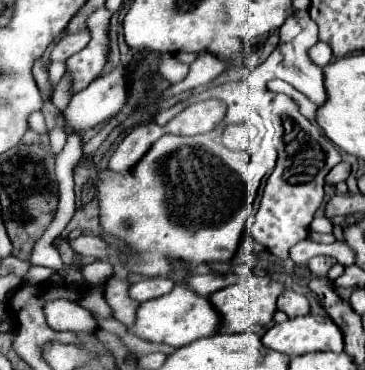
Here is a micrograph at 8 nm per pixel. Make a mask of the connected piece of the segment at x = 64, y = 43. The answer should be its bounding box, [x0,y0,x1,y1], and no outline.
[50,29,90,63]

